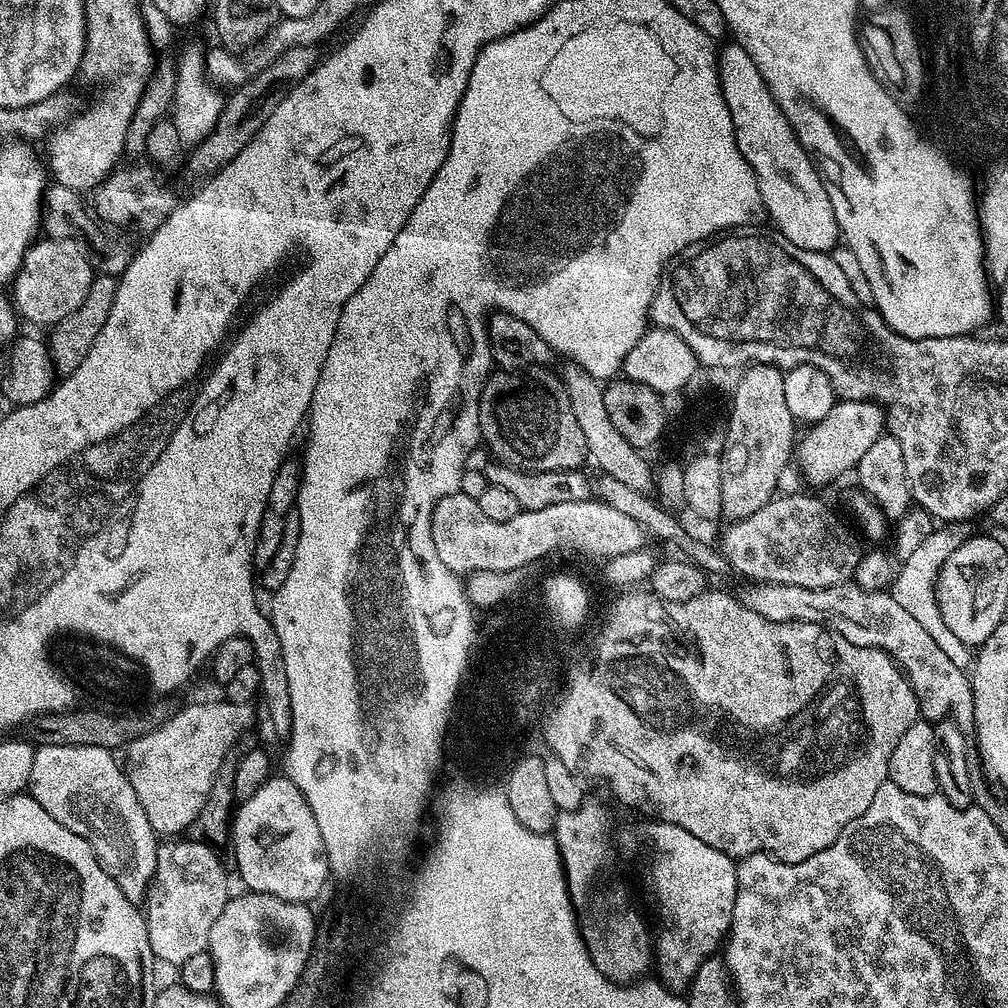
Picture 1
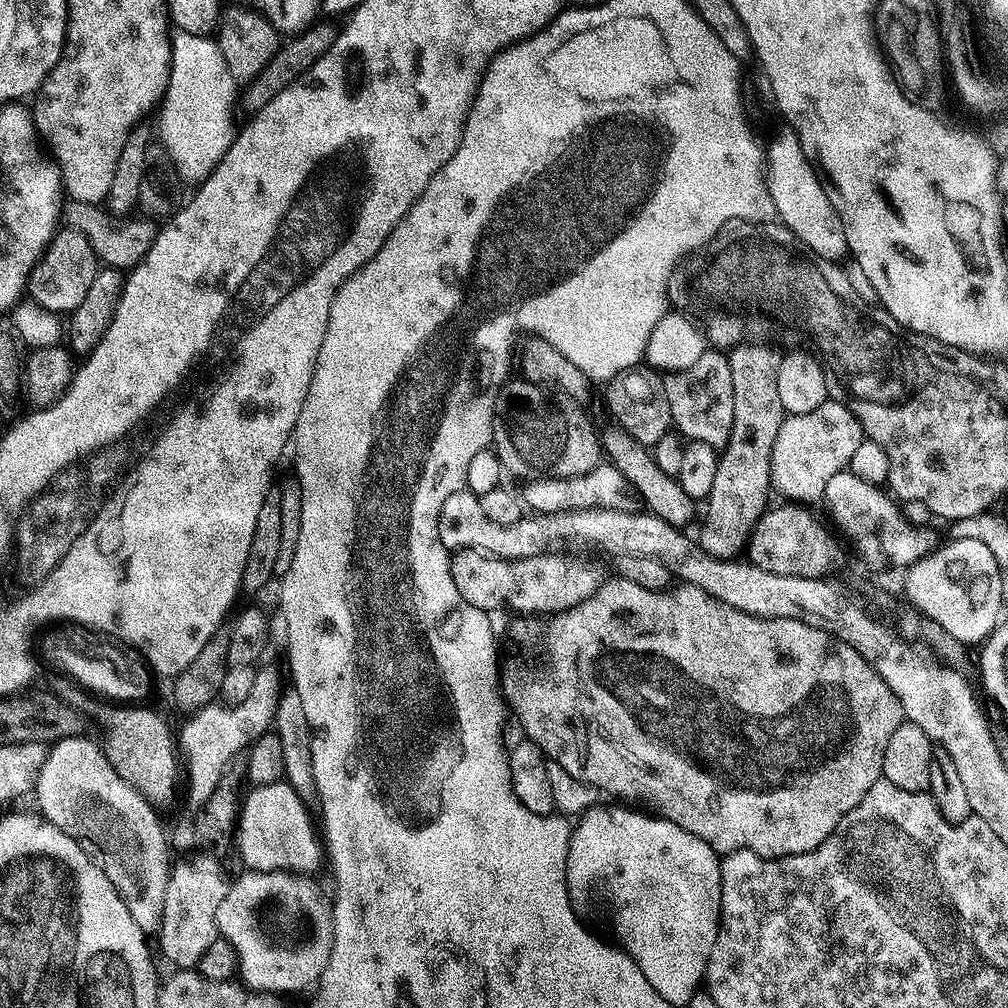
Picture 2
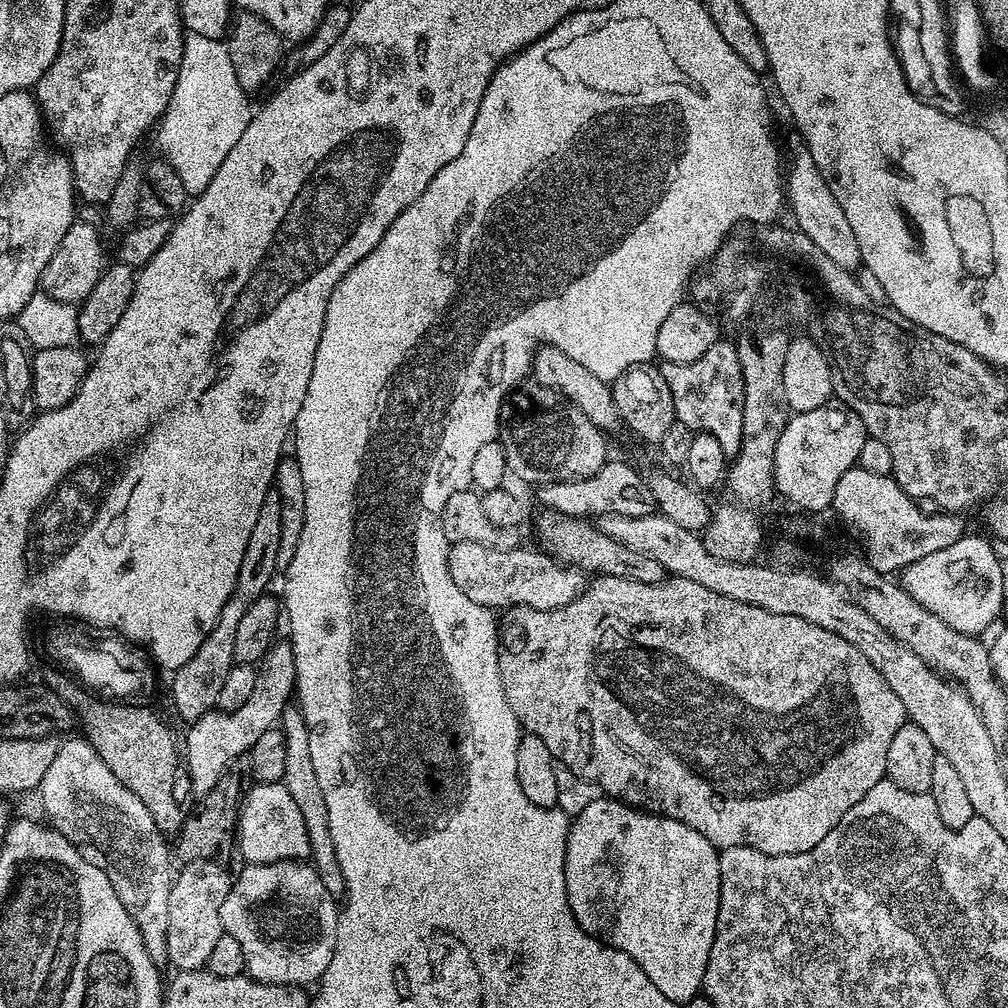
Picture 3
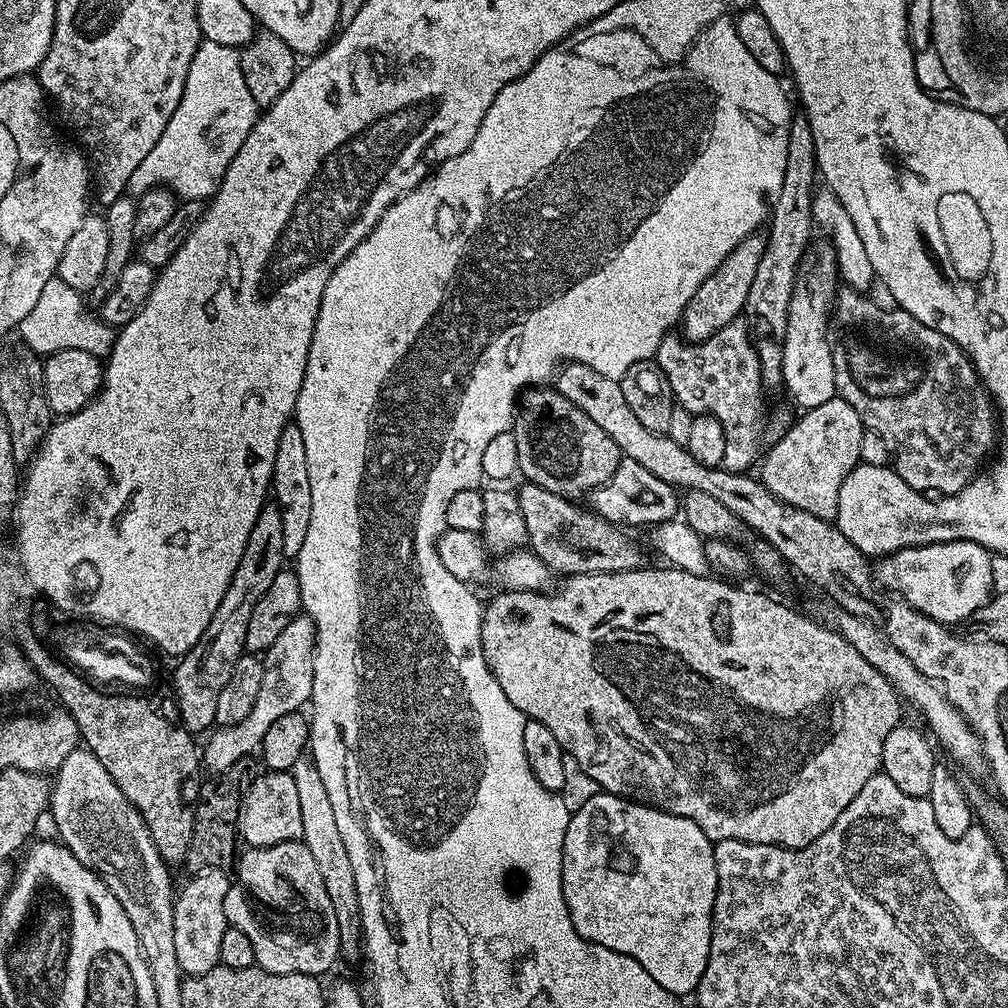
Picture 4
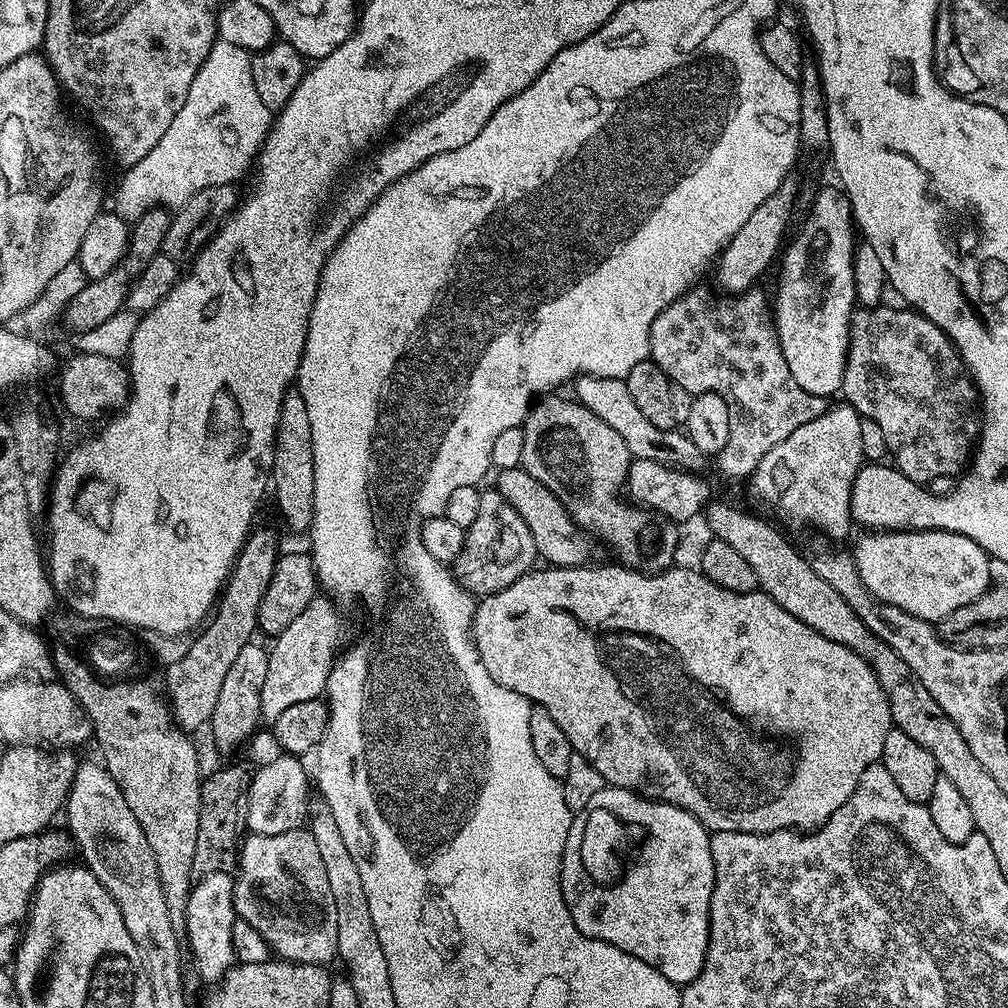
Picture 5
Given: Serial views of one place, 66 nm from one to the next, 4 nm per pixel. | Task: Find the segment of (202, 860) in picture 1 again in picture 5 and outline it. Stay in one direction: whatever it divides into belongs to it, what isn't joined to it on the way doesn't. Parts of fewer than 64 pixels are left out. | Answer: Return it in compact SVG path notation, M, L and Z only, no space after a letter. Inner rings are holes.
M215 872L199 877L193 883L185 916L186 944L192 947L192 956L196 959L196 968L202 979L220 981L229 968L237 963L232 941L232 927L237 919L234 880L229 873Z

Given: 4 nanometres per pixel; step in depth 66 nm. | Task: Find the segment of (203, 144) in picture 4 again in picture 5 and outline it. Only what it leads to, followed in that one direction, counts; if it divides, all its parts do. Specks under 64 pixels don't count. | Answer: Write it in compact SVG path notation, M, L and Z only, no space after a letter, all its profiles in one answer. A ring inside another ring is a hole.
M217 39L190 86L190 94L182 110L178 110L178 118L170 122L170 130L166 130L158 144L140 162L128 166L123 173L125 176L116 188L116 215L129 222L135 222L157 206L168 210L180 208L203 188L223 184L235 185L236 179L247 168L249 171L254 157L263 148L273 123L273 109L268 108L266 102L258 98L258 90L254 90L252 56L242 46L234 46L234 42Z

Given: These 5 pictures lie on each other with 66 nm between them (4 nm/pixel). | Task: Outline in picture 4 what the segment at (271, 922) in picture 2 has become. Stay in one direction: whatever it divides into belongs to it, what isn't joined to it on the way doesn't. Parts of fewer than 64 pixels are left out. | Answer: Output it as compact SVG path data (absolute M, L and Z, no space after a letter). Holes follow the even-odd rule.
M291 840L290 842L278 842L274 846L266 846L265 848L249 848L245 847L239 853L238 863L234 868L234 876L240 879L240 884L233 883L229 887L226 894L226 902L224 909L226 910L226 918L229 925L242 930L249 938L250 945L253 947L253 958L255 963L264 971L269 971L270 974L304 974L316 977L323 977L323 972L328 972L336 964L336 959L341 959L340 951L340 935L338 934L338 918L334 918L334 906L330 906L330 897L326 894L326 885L322 883L322 873L319 872L317 864L314 862L310 850L306 850L304 841Z

